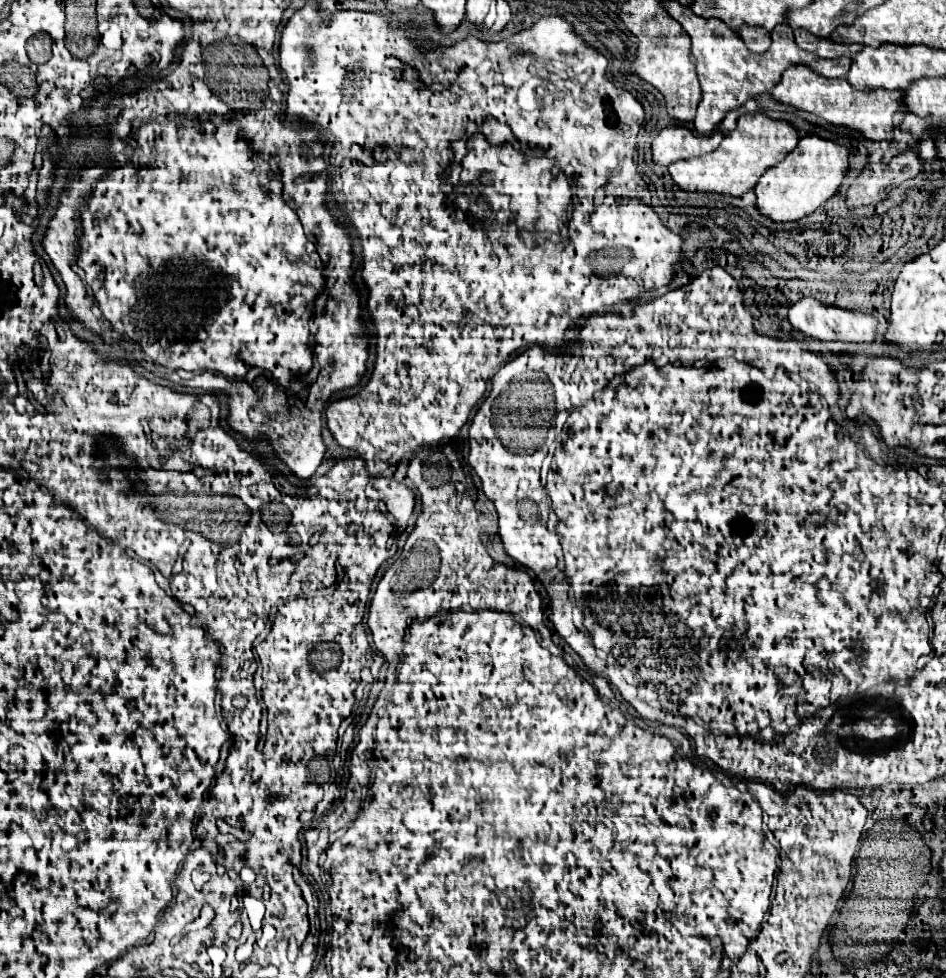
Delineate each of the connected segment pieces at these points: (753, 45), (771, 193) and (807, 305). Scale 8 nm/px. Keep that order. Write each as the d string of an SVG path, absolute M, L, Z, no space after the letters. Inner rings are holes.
M742 24L738 30L738 36L742 38L742 42L746 42L746 48L750 52L766 52L770 48L770 32L762 30L760 26L746 26Z
M808 134L800 138L798 146L780 164L768 168L762 174L762 178L754 188L756 206L760 208L760 214L776 222L800 220L812 214L840 188L840 182L848 172L848 166L850 166L850 150L844 144Z
M814 296L802 298L796 304L790 306L788 312L790 324L802 332L808 338L822 340L822 342L844 342L844 344L856 344L860 340L874 340L878 332L878 318L870 312L858 312L842 306L832 306L832 304L822 304Z

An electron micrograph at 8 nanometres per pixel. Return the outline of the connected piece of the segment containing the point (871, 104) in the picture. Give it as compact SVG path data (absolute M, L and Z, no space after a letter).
M804 64L790 66L782 74L782 80L772 88L772 96L784 104L812 112L830 124L848 126L868 140L892 140L892 116L900 110L906 110L904 90L856 90L846 78L826 78Z

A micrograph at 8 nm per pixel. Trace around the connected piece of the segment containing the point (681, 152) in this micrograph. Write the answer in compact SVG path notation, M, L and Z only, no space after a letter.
M668 126L660 130L660 134L652 142L654 162L660 166L670 166L676 160L702 156L712 152L722 140L722 132L706 134L706 138L686 126Z

